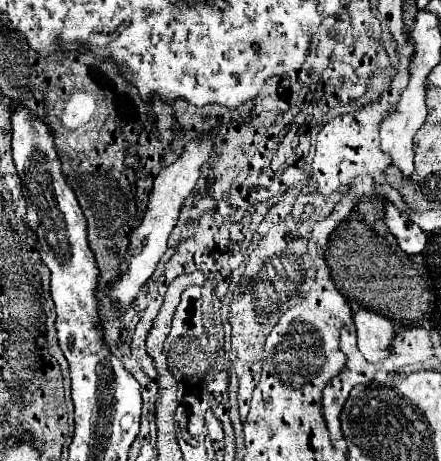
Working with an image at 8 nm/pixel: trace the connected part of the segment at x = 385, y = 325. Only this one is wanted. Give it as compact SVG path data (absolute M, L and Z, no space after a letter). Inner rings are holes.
M359 307L353 313L353 323L357 329L357 343L359 343L359 351L365 355L367 361L377 363L381 359L385 359L389 355L389 345L393 341L393 323L375 313L373 309L365 309Z

